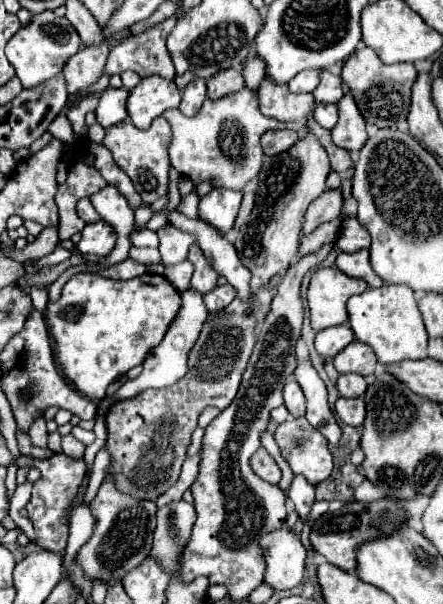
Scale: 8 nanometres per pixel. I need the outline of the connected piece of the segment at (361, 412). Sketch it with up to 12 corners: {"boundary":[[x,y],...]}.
{"boundary":[[337,399],[335,411],[345,425],[363,425],[365,403]]}

